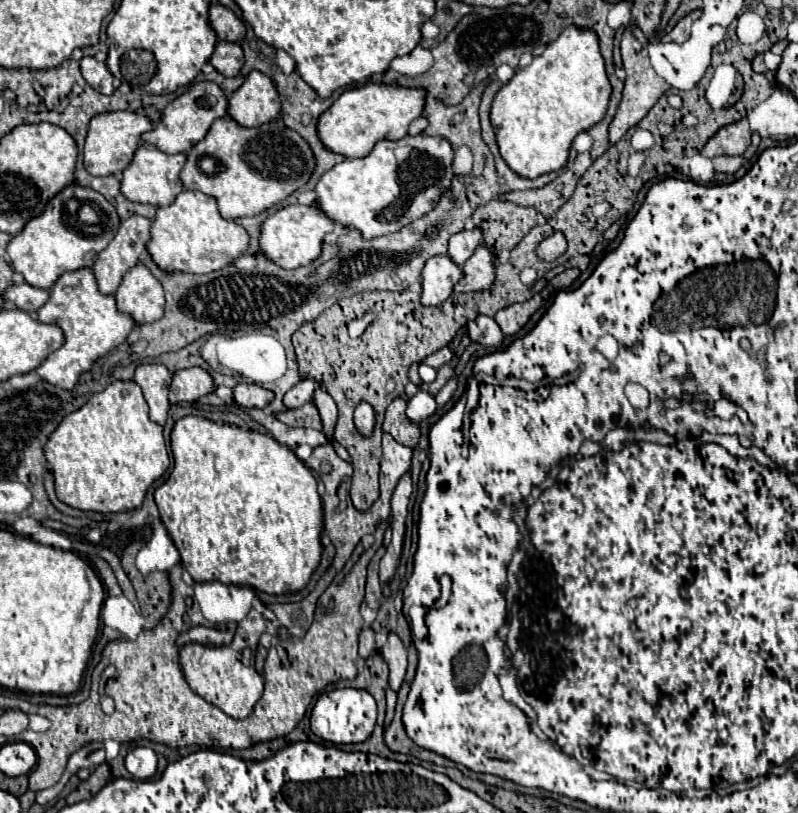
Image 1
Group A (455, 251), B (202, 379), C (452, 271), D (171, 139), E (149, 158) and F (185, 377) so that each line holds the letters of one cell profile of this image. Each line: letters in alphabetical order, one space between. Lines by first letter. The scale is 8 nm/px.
A
B F
C
D
E

